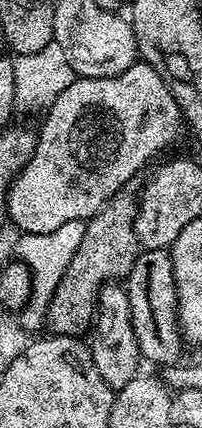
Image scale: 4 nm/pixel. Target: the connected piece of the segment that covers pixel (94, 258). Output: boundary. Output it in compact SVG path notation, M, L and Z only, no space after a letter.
M127 185L117 191L91 219L85 220L84 239L47 305L45 326L53 334L78 337L83 334L81 331L89 332L98 309L100 289L111 281L125 280L132 269L140 250L134 228L140 199L132 188Z

